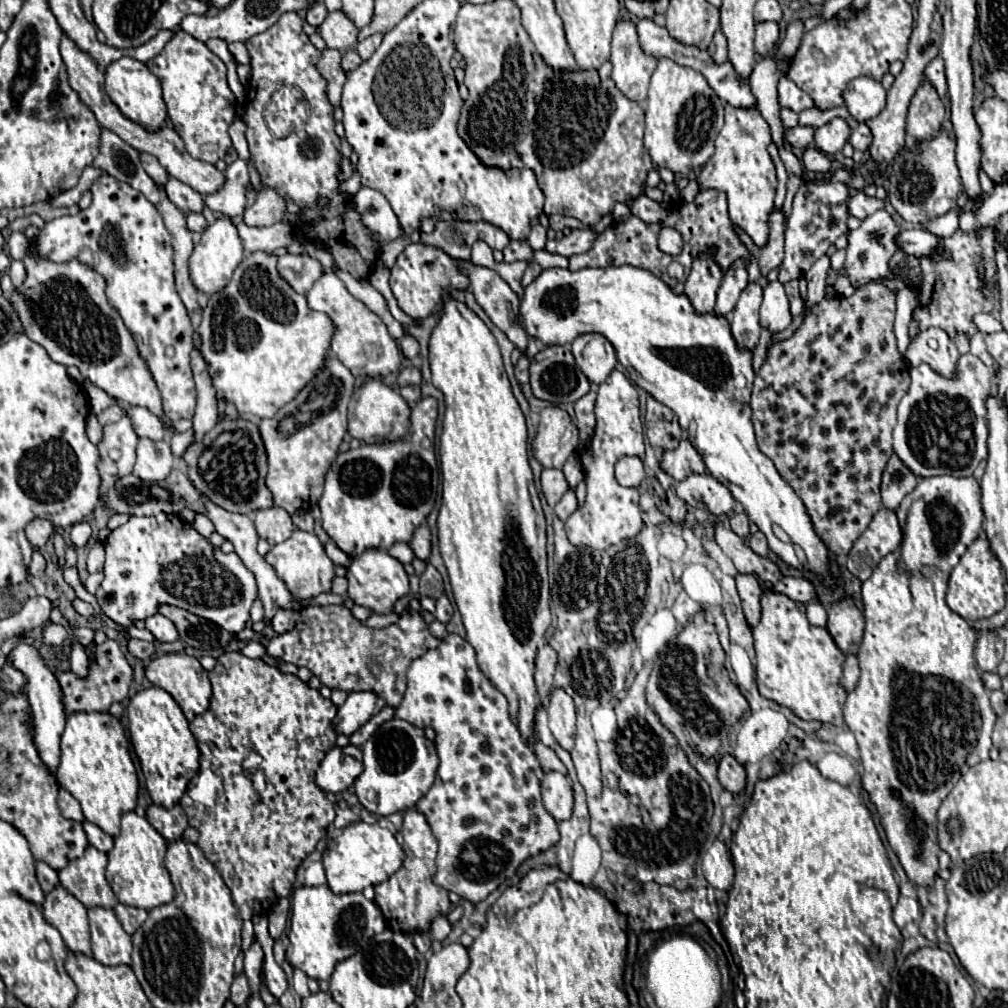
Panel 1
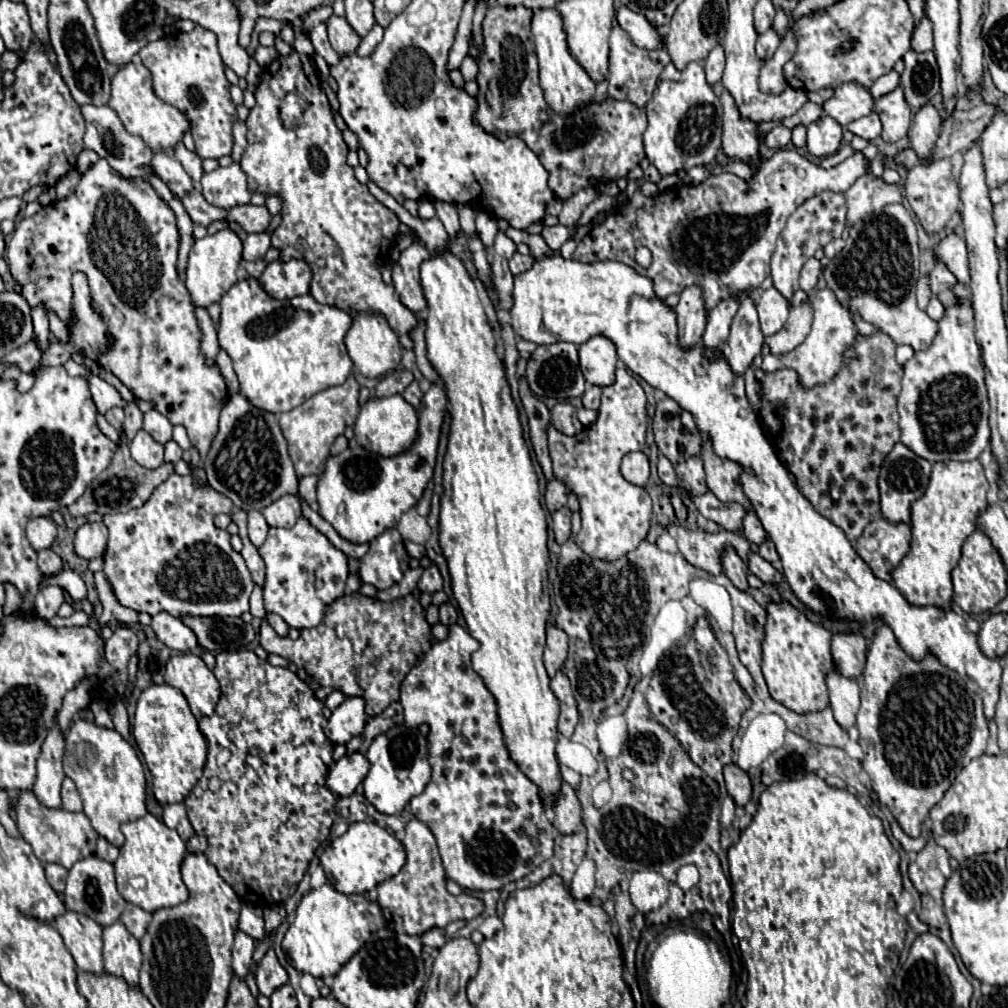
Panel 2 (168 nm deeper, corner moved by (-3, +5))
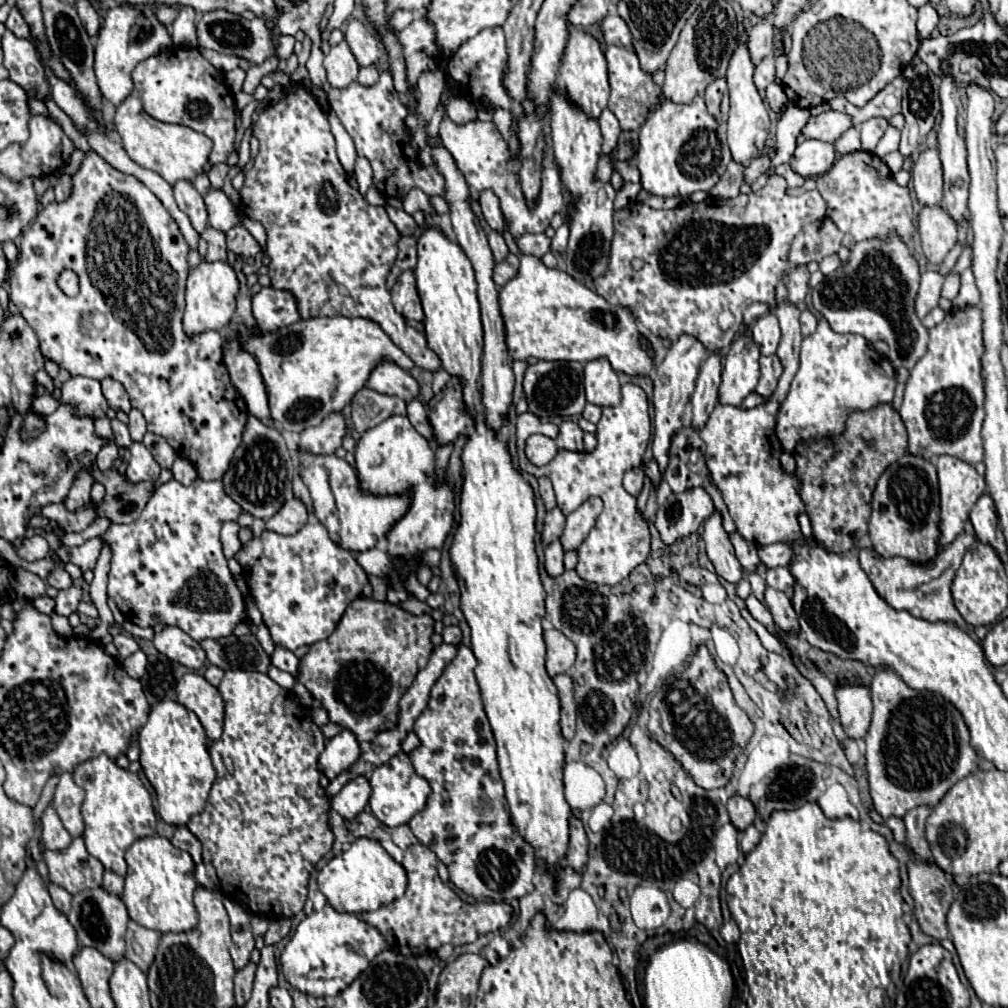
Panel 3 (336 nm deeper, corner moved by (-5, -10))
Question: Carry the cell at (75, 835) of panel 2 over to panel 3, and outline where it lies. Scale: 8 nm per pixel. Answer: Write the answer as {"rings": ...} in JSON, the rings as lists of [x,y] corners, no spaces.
{"rings":[[[74,837],[64,851],[44,849],[42,859],[48,867],[48,881],[64,887],[72,895],[102,883],[104,867],[86,851],[82,837]]]}

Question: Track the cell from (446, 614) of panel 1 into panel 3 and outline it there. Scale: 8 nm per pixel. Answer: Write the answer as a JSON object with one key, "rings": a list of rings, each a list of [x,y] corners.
{"rings":[[[450,625],[450,627],[444,627],[444,633],[442,633],[442,637],[444,637],[444,641],[446,641],[446,643],[460,645],[460,641],[462,641],[462,631],[460,631],[460,627],[456,627],[456,625]]]}

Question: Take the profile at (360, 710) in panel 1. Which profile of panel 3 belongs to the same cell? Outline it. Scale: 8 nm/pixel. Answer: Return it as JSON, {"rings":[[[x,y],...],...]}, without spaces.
{"rings":[[[342,729],[336,737],[332,737],[326,743],[326,749],[318,759],[318,769],[328,779],[334,779],[338,773],[350,769],[356,763],[360,753],[362,751],[356,735],[350,729]]]}

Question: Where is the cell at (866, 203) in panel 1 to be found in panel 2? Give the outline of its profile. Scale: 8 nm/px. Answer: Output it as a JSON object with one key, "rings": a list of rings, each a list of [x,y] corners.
{"rings":[[[870,170],[856,180],[856,184],[844,192],[848,214],[846,214],[846,226],[850,228],[860,218],[864,218],[870,212],[876,212],[888,204],[896,204],[902,200],[902,192],[898,184],[886,184],[882,178],[876,178]]]}

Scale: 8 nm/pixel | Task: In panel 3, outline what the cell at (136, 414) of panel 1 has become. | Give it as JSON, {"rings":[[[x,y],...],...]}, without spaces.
{"rings":[[[146,433],[142,443],[148,447],[148,451],[150,451],[150,453],[154,455],[154,459],[160,463],[160,467],[166,467],[166,469],[172,467],[174,459],[176,459],[176,451],[168,445],[168,441],[166,441],[164,437],[160,437],[160,435],[156,435],[156,433]]]}

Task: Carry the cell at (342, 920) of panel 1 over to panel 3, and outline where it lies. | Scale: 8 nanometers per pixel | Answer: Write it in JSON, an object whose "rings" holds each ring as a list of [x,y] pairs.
{"rings":[[[324,905],[322,911],[314,911],[300,921],[280,955],[280,965],[292,987],[306,995],[328,997],[346,989],[386,947],[388,945],[376,927],[370,927],[352,913],[338,913],[332,905]]]}

